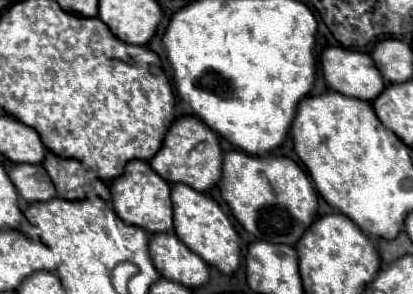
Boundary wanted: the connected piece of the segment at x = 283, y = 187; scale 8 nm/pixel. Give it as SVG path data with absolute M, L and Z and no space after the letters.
M244 151L224 155L222 199L230 207L236 221L258 241L296 245L304 229L316 219L318 197L310 177L288 157L252 157Z

